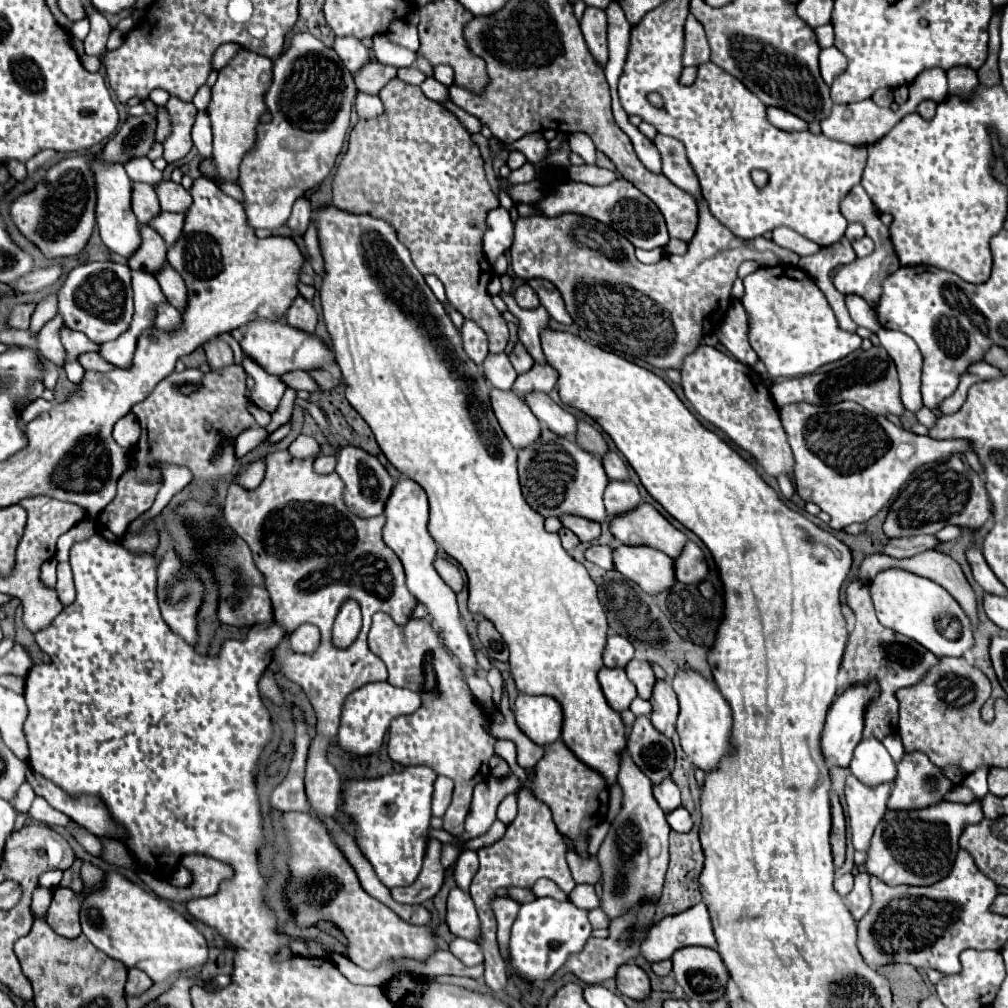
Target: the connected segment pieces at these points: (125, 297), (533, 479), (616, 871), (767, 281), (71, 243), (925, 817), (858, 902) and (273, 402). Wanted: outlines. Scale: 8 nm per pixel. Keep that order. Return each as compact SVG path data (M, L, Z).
M86 263L72 269L66 283L60 289L58 313L70 329L86 333L96 343L114 341L130 325L134 305L132 305L132 285L130 267L124 263Z
M544 429L534 447L518 451L518 473L526 503L542 517L578 515L598 523L604 521L606 511L602 497L610 479L604 473L602 461L580 449L572 439L562 439Z
M628 753L620 755L618 783L624 789L622 809L616 815L616 819L612 821L610 831L608 831L604 843L600 845L600 851L598 851L598 859L600 859L600 865L602 865L602 881L604 881L602 909L606 913L610 913L610 919L614 919L614 915L620 915L622 911L626 911L626 907L630 907L630 903L638 903L638 899L648 897L648 899L656 901L660 897L666 867L668 867L668 833L670 833L670 825L666 823L664 811L660 809L660 805L656 803L656 799L652 795L650 779L646 775L642 775L642 771L634 765L634 761L630 759Z
M754 271L744 279L744 289L742 305L752 317L750 345L766 365L770 377L798 377L814 373L818 367L840 361L862 345L858 335L848 335L838 327L824 293L810 277L774 277L770 271Z
M80 155L62 159L52 165L44 181L30 193L18 197L10 205L10 213L18 229L40 247L40 251L54 257L76 255L84 249L96 223L96 185L94 185L94 155Z
M938 803L918 811L888 811L874 831L868 851L866 869L888 885L932 885L944 879L954 865L958 853L958 839L970 823L984 819L982 803Z
M858 873L854 877L854 889L846 895L848 909L856 921L862 919L862 915L870 909L870 903L872 903L872 893L870 893L868 881L870 881L868 873Z
M244 355L242 365L244 365L246 371L250 371L250 377L256 381L256 387L250 391L250 399L260 409L274 413L280 399L282 399L282 395L284 395L284 391L286 391L286 383L278 375L268 373L262 365L258 365L248 355Z

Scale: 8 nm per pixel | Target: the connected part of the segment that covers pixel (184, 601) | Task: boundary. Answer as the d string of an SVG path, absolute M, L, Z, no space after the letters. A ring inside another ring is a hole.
M168 551L164 559L158 565L158 603L162 617L174 629L182 639L186 639L190 645L196 643L196 611L202 603L202 587L196 581L196 577L180 563L174 551Z

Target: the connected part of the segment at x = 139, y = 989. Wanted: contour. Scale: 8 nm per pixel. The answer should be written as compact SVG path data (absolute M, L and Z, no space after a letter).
M128 969L128 983L126 983L126 993L128 995L142 995L152 987L152 981L148 975L140 969Z

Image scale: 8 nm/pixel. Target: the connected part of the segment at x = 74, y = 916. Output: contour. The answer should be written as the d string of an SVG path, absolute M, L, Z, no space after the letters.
M58 887L52 895L52 905L48 911L48 925L64 937L78 937L80 935L80 905L84 901L82 893L72 889Z

